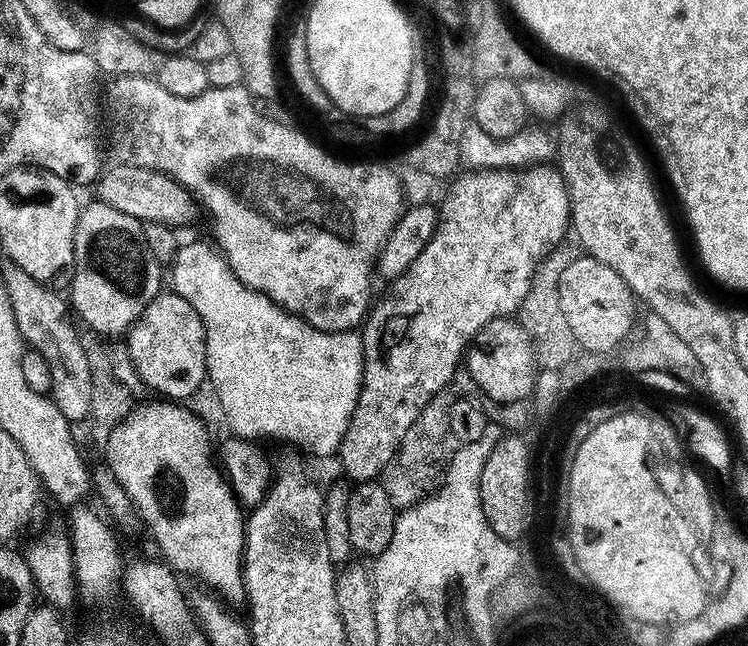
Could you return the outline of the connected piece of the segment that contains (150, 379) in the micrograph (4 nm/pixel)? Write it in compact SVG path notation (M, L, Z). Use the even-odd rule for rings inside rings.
M164 290L152 299L150 306L146 306L144 313L128 329L126 345L141 385L145 389L153 388L160 395L157 397L172 402L187 401L207 377L202 318L198 318L198 310L177 292Z

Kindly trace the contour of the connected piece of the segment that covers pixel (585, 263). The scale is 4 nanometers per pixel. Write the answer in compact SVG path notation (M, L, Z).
M587 254L577 255L562 270L562 278L558 278L558 302L562 305L562 314L566 314L566 322L570 330L574 330L574 338L578 338L581 349L585 352L608 354L608 351L627 334L632 328L632 319L636 316L637 301L631 290L602 262L598 262L593 256Z

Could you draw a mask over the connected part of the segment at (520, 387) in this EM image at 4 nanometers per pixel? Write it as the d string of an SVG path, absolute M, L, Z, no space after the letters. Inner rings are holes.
M505 318L487 324L466 353L466 367L478 386L492 399L512 403L533 395L538 373L536 350L528 331L515 319Z

